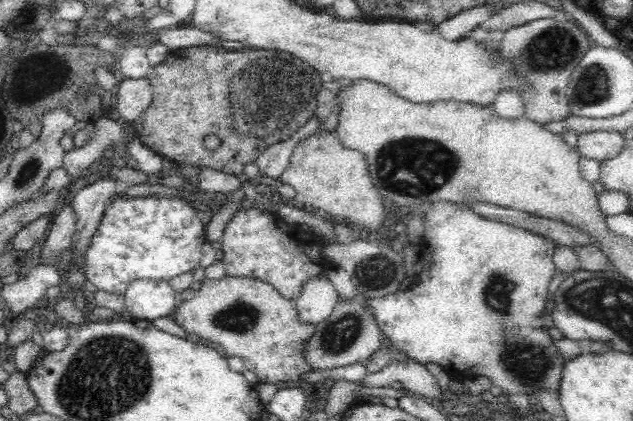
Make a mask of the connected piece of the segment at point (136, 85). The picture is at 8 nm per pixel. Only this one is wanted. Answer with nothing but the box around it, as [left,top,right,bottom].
[117,77,152,122]

